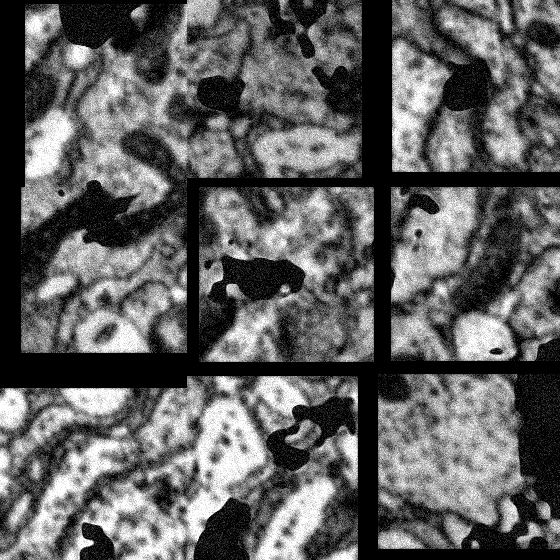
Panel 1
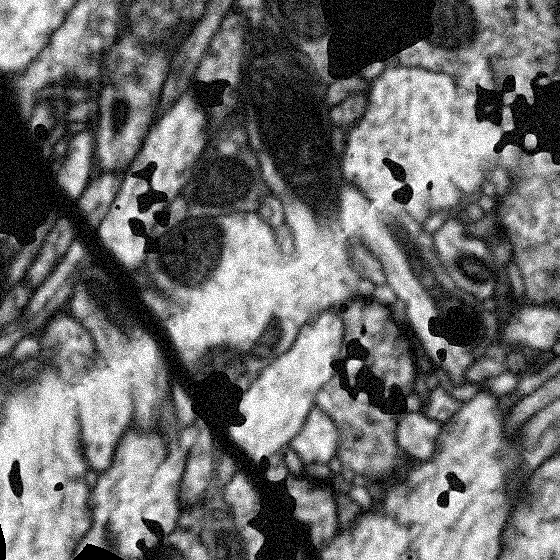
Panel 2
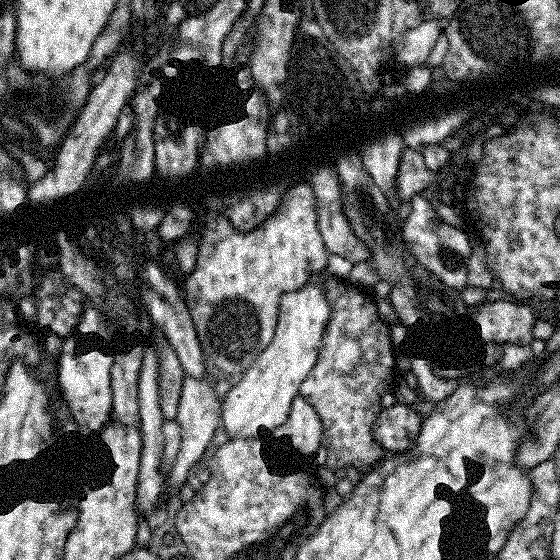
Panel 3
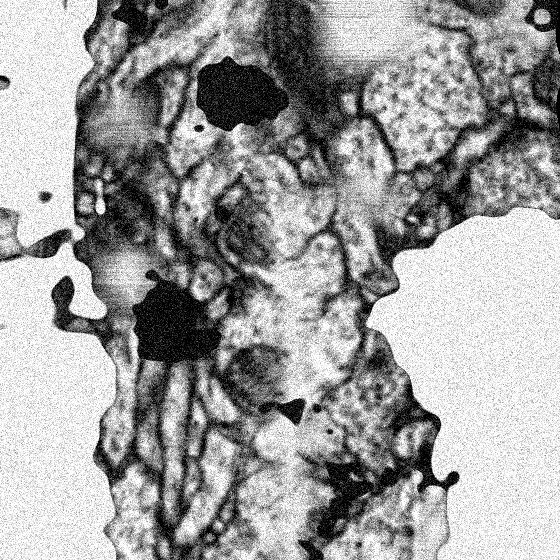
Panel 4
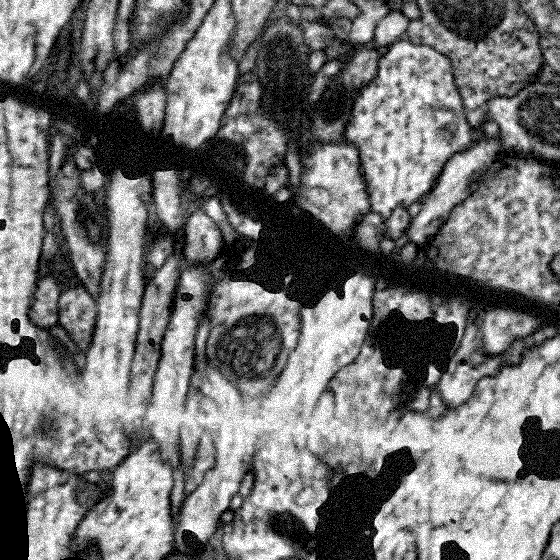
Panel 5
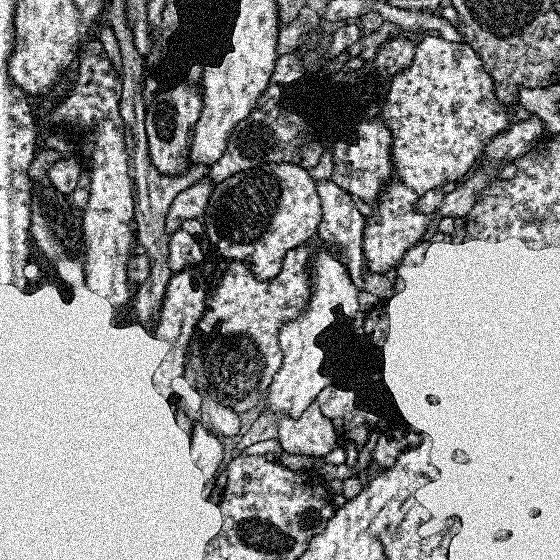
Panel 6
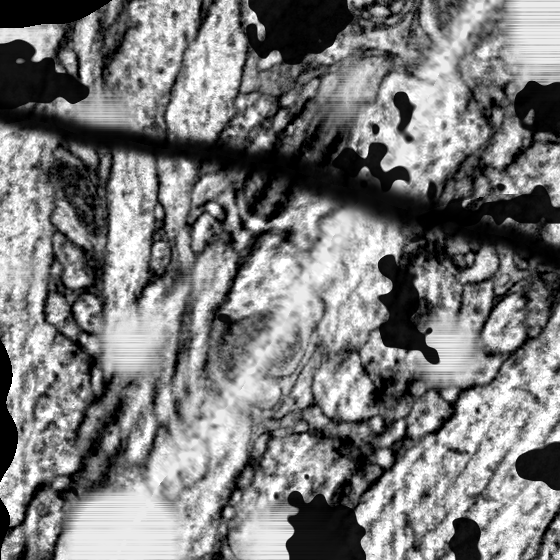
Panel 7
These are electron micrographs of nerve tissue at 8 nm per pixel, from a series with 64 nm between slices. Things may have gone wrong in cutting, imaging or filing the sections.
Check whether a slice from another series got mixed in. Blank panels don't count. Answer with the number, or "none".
1

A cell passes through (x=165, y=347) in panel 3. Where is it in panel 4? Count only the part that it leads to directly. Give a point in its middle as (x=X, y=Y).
(x=198, y=421)

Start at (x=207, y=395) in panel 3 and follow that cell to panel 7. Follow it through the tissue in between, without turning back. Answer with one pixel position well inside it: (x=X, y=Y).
(x=190, y=529)

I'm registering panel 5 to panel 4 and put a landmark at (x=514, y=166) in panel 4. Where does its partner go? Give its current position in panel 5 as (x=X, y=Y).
(x=494, y=203)

